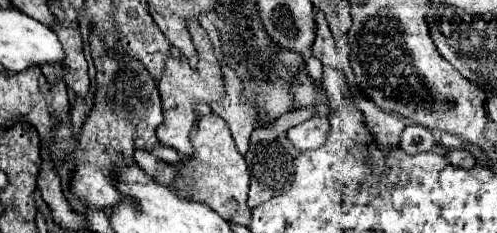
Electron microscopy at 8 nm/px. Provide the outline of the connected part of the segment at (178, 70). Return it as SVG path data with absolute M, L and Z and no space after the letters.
M197 20L189 22L189 32L191 38L197 46L199 52L199 62L197 62L197 70L193 70L187 60L173 52L167 58L165 64L165 72L163 78L159 82L159 92L161 92L161 104L163 104L163 124L159 126L157 138L161 140L161 144L177 150L181 156L189 156L195 158L195 148L189 140L189 132L193 130L193 124L197 120L197 106L199 104L211 104L211 102L221 102L225 98L225 80L223 80L223 72L221 72L221 62L217 60L217 54L213 50L213 44L209 40L209 36L205 34L205 30L201 28L201 24Z

